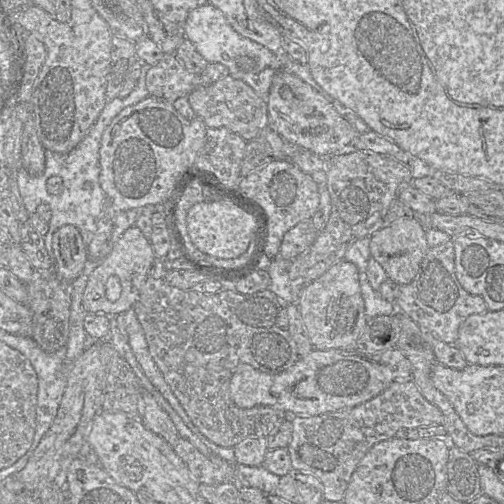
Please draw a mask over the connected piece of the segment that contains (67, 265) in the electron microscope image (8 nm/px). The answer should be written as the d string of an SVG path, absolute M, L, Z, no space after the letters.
M66 225L56 230L51 239L55 275L65 282L74 281L88 260L88 245L75 226Z

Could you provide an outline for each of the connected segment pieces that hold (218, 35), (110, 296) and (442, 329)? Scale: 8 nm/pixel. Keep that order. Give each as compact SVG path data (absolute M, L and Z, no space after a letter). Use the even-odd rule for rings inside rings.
M206 2L198 5L189 13L182 25L185 40L191 42L209 64L220 63L224 65L229 71L229 76L248 84L261 98L267 99L273 78L277 73L294 74L323 96L359 134L372 131L361 117L326 93L316 83L307 65L295 62L284 51L282 53L273 53L261 44L239 35L229 24L223 13L212 4Z
M135 226L127 229L88 276L82 298L84 310L88 314L115 316L133 308L156 260L147 235Z
M452 240L430 248L414 280L401 286L398 297L393 302L396 312L400 312L420 328L426 328L432 335L447 344L454 345L458 331L464 320L471 315L488 311L484 299L465 291L455 276L455 250Z

